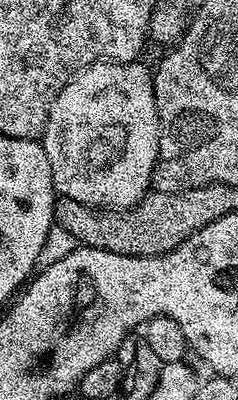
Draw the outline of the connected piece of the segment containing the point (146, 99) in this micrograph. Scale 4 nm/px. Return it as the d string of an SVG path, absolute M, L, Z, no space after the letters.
M140 61L92 63L88 67L83 67L81 71L74 75L58 93L58 97L54 97L54 101L50 105L48 120L44 126L42 142L46 149L46 157L50 161L52 184L63 198L85 203L87 207L93 209L127 209L139 203L148 194L152 187L152 175L156 172L156 160L160 157L160 118L158 117L158 105L156 104L156 94L152 84L153 72L151 70L147 71L142 64L143 62Z

